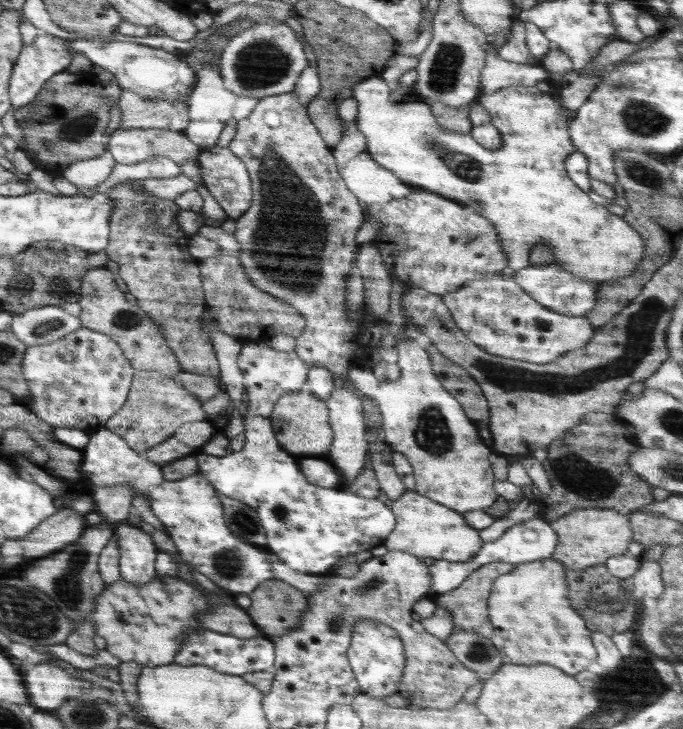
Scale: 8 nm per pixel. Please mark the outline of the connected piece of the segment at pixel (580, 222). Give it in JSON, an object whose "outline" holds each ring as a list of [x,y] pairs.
{"outline":[[[382,76],[380,77],[368,77],[362,79],[358,84],[354,85],[352,97],[356,104],[358,104],[358,113],[356,113],[356,128],[364,134],[366,139],[366,149],[369,151],[370,158],[373,158],[380,166],[386,167],[386,170],[390,170],[392,174],[396,174],[400,180],[404,183],[409,183],[412,186],[418,186],[420,189],[424,189],[427,192],[432,192],[437,196],[449,199],[452,202],[460,204],[465,207],[471,214],[476,214],[481,218],[484,218],[491,226],[492,229],[497,233],[500,242],[502,242],[503,252],[507,259],[507,270],[510,273],[521,270],[529,266],[529,257],[531,251],[536,244],[546,244],[550,248],[549,252],[556,258],[556,263],[568,272],[572,276],[578,276],[578,278],[584,278],[588,282],[592,282],[594,290],[601,290],[602,286],[606,282],[612,280],[620,280],[620,278],[626,278],[630,276],[632,272],[636,271],[640,260],[646,253],[646,245],[642,241],[642,236],[634,229],[632,229],[620,216],[616,216],[612,212],[609,212],[607,208],[595,204],[566,174],[566,168],[564,168],[564,160],[574,154],[574,144],[570,139],[570,133],[568,133],[569,119],[566,119],[562,113],[560,113],[560,107],[558,107],[557,100],[552,98],[552,95],[540,91],[537,87],[523,87],[513,86],[500,89],[496,93],[485,94],[480,98],[480,103],[486,110],[489,110],[490,118],[494,126],[498,128],[502,136],[502,146],[500,148],[486,150],[483,146],[480,146],[472,138],[470,133],[460,134],[460,132],[454,132],[454,130],[444,130],[444,126],[440,126],[436,122],[436,116],[432,114],[431,105],[426,104],[424,101],[413,101],[413,102],[394,102],[390,99],[390,88]]]}

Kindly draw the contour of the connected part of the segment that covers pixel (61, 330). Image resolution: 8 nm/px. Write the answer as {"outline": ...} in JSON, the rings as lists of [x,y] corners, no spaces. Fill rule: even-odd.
{"outline":[[[42,306],[16,314],[12,319],[10,330],[17,336],[17,339],[26,343],[26,346],[40,346],[57,342],[60,338],[64,338],[72,332],[77,332],[80,328],[83,327],[78,316],[64,312],[59,306]]]}

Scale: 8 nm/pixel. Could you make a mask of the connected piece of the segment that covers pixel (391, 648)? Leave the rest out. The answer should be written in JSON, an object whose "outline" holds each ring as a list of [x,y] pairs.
{"outline":[[[361,619],[352,628],[352,638],[350,638],[350,646],[346,650],[346,656],[361,693],[370,695],[378,702],[382,702],[387,696],[396,693],[404,661],[406,661],[406,654],[404,654],[404,644],[402,644],[398,632],[392,627],[382,624],[382,622],[374,622],[371,619]]]}

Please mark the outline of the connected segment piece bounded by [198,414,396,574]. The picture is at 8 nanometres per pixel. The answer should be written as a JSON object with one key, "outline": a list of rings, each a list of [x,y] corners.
{"outline":[[[246,414],[243,418],[246,440],[240,451],[232,451],[226,456],[210,456],[198,451],[198,472],[206,478],[220,494],[239,500],[256,509],[258,518],[266,533],[266,548],[280,556],[291,569],[300,573],[328,573],[340,558],[357,554],[384,545],[390,532],[396,526],[396,515],[384,502],[377,498],[360,497],[343,487],[322,488],[308,482],[301,474],[299,462],[294,462],[292,454],[278,442],[271,420],[262,416]]]}

